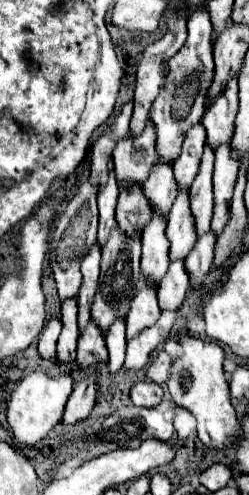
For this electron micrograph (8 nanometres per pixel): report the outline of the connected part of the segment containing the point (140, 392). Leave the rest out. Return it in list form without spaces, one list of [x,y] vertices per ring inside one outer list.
[[[138,381],[132,385],[130,389],[130,397],[134,401],[134,405],[140,407],[154,407],[162,401],[162,387],[152,383],[152,381]]]

